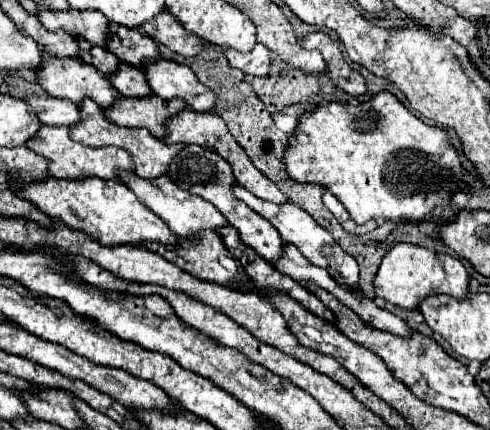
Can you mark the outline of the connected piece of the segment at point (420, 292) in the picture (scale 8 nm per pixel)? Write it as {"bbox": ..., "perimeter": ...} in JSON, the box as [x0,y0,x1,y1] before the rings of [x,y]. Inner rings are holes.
{"bbox":[375,243,469,309],"perimeter":[[[397,243],[393,245],[375,275],[375,293],[385,301],[403,307],[403,309],[417,309],[419,303],[429,295],[453,295],[455,299],[465,299],[469,289],[469,273],[465,265],[447,253],[435,253],[425,247]]]}

